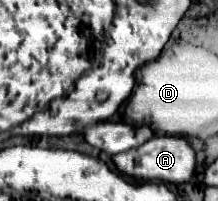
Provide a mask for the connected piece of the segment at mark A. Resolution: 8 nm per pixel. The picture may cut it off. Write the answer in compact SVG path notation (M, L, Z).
M159 135L151 141L147 141L147 145L141 145L139 149L121 153L113 157L115 167L125 173L131 175L135 179L145 179L145 181L165 181L165 183L185 183L195 175L195 167L197 167L197 155L195 149L191 147L187 137L181 135Z

